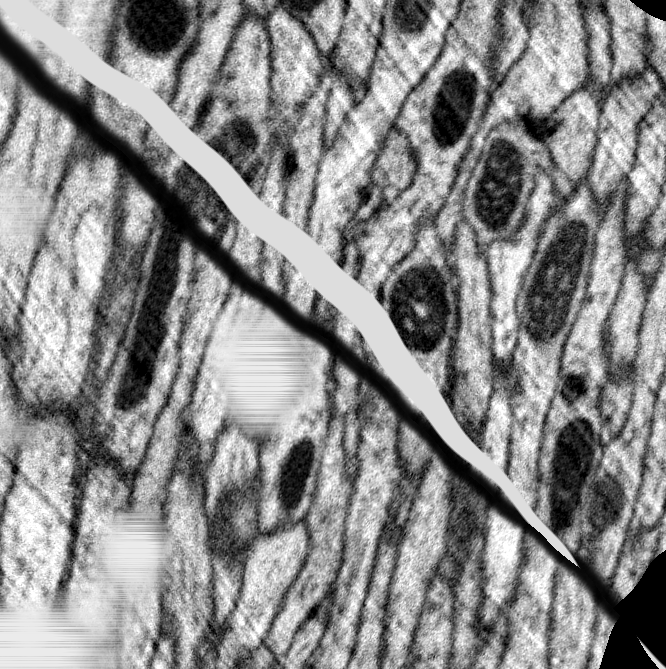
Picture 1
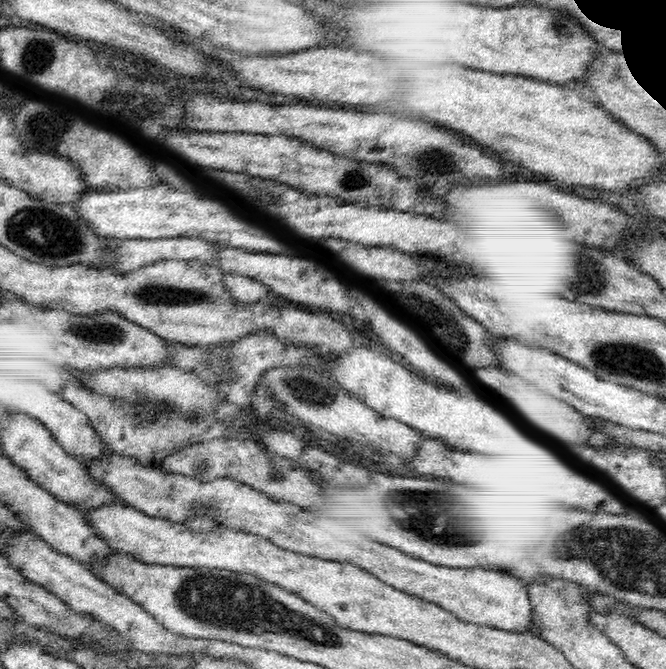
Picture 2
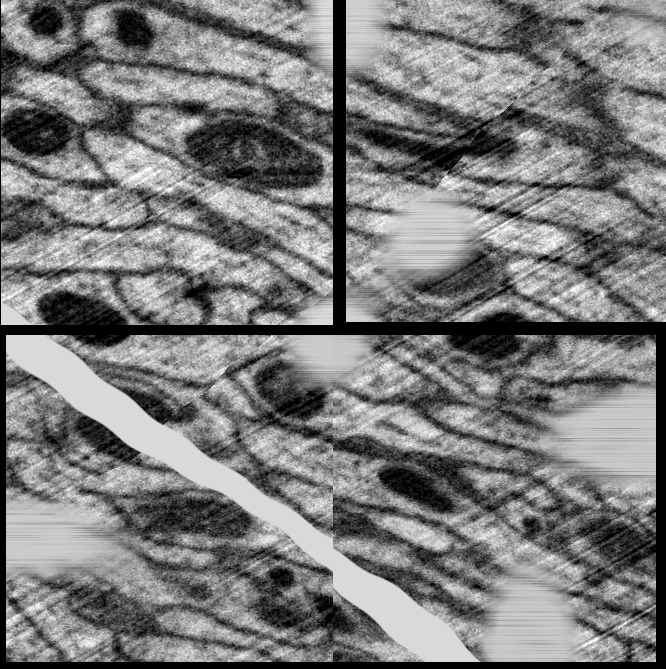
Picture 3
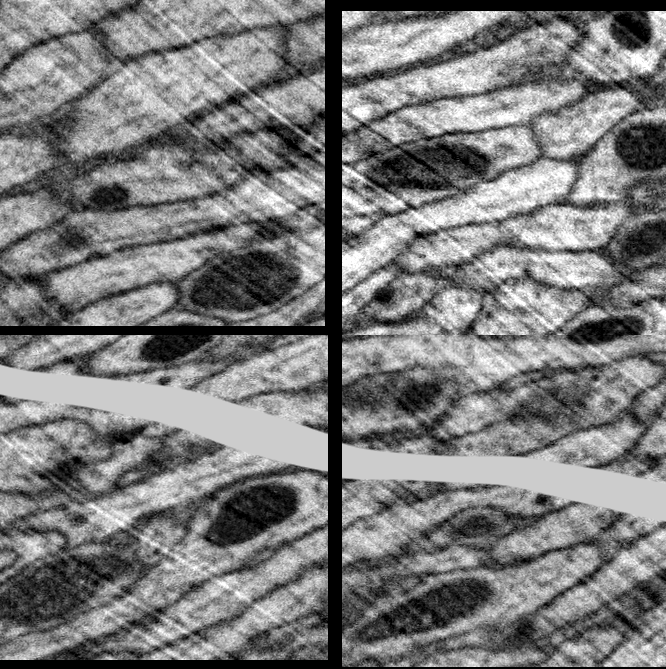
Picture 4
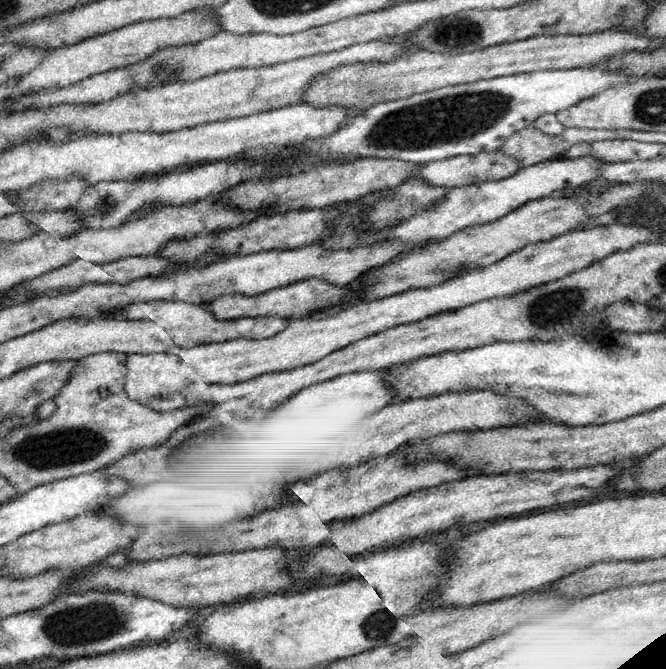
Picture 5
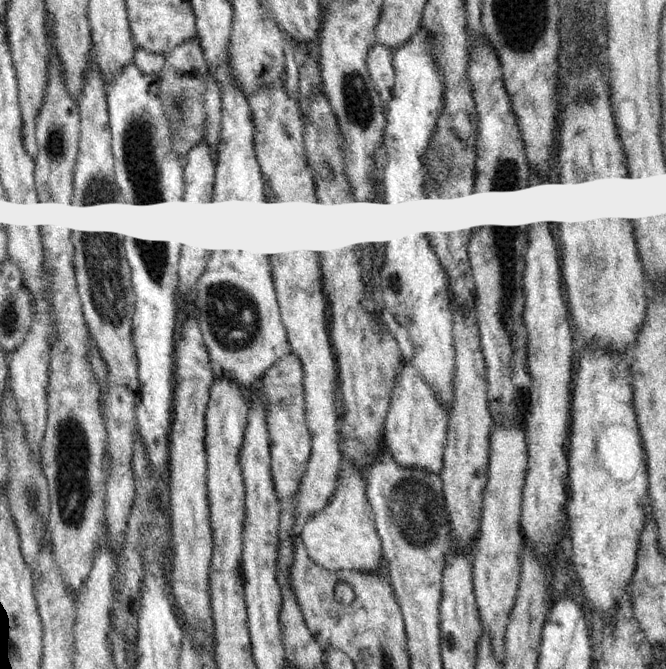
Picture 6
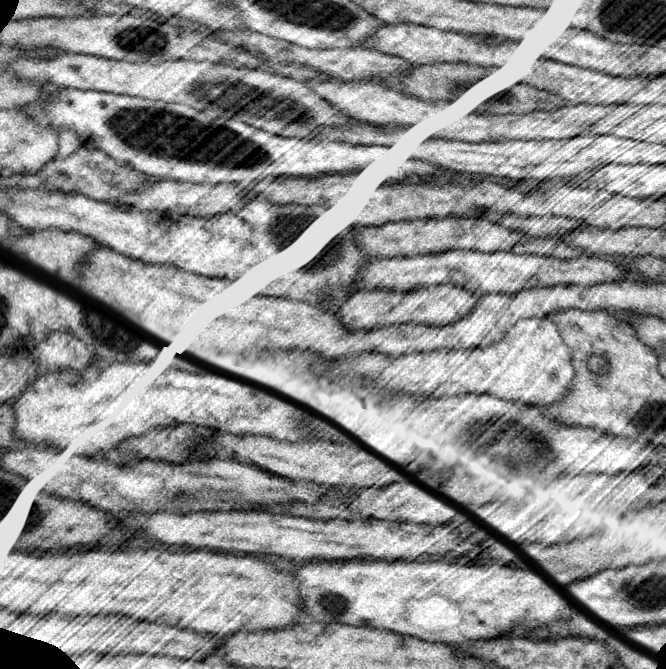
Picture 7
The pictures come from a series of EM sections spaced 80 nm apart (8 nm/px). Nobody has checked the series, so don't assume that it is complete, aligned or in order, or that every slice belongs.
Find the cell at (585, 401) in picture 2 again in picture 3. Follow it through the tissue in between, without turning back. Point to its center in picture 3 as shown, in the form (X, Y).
(583, 298)

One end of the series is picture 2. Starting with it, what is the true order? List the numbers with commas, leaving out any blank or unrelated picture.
2, 4, 3, 1, 6, 7, 5

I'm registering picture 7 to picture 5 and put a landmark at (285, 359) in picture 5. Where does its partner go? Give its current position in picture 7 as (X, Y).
(382, 383)

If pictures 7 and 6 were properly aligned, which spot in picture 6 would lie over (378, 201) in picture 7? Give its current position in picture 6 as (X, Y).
(188, 365)

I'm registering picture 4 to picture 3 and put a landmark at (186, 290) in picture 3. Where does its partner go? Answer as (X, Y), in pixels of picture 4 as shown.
(503, 302)

